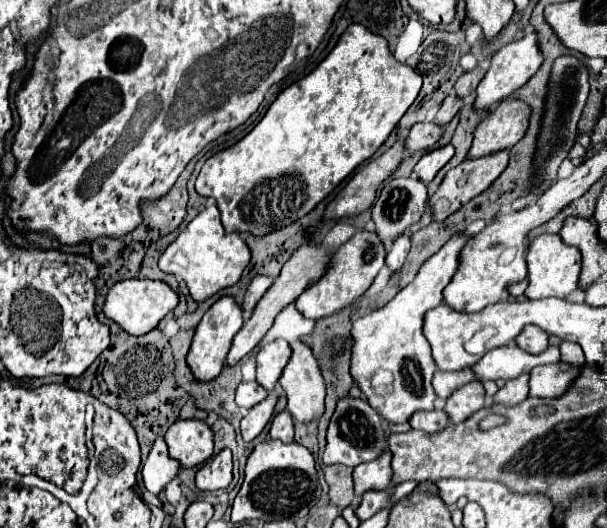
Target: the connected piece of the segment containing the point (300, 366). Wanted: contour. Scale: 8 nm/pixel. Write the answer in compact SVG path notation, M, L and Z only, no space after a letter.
M301 339L291 341L291 359L283 369L279 385L287 393L287 411L293 419L317 421L323 415L323 399L325 399L325 381L321 369Z

